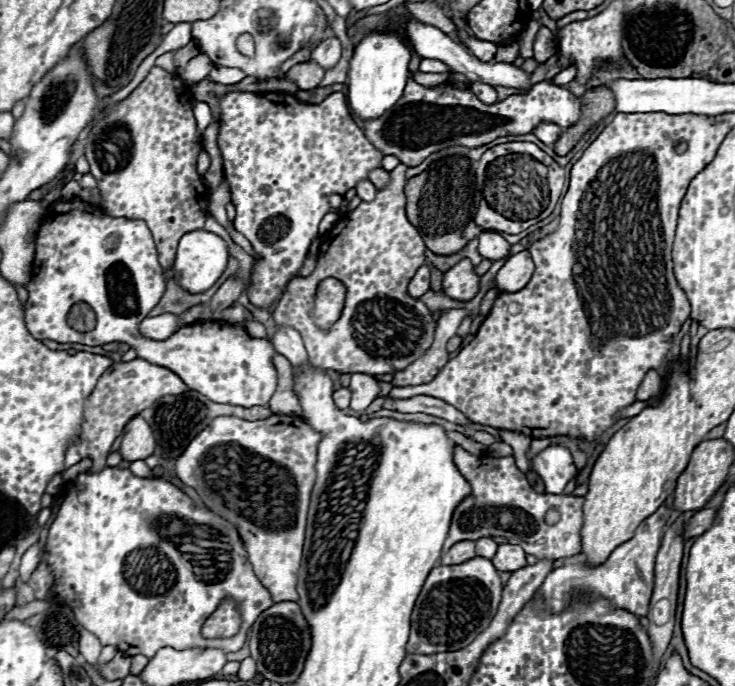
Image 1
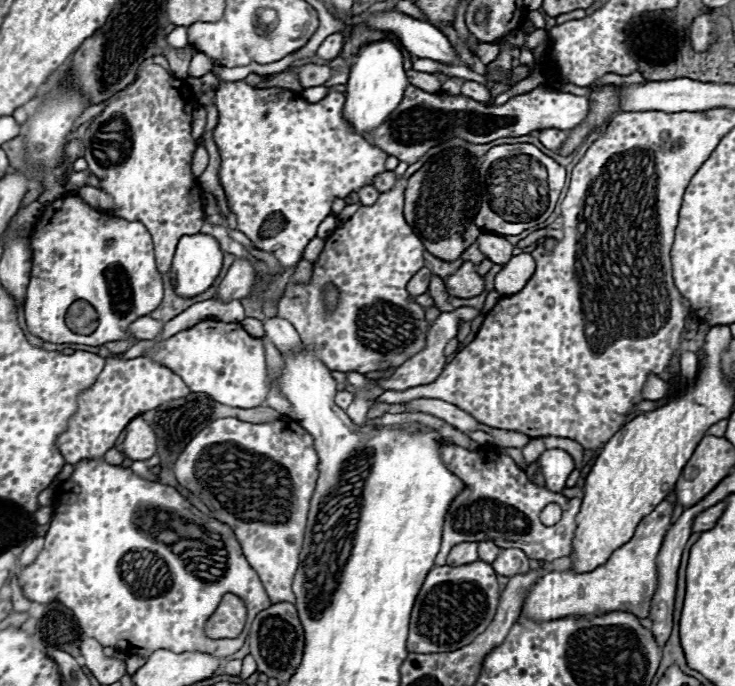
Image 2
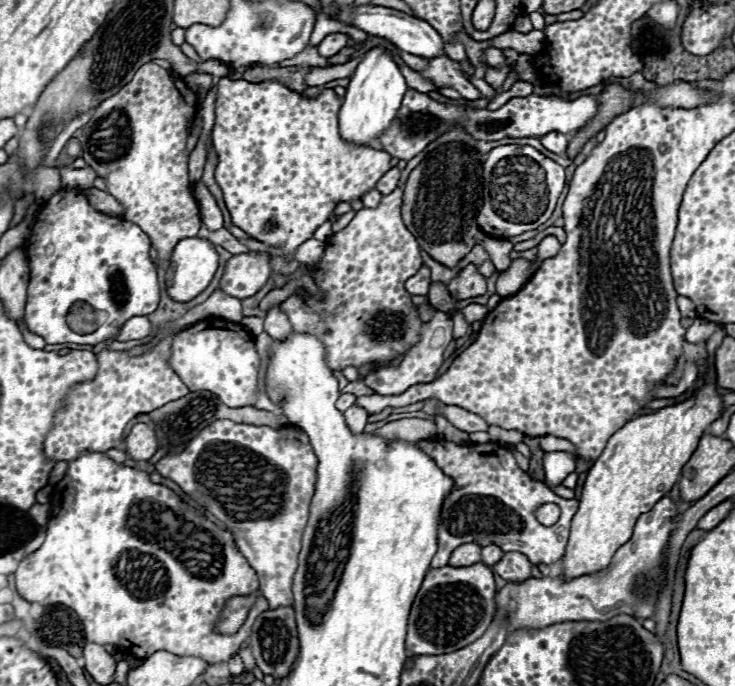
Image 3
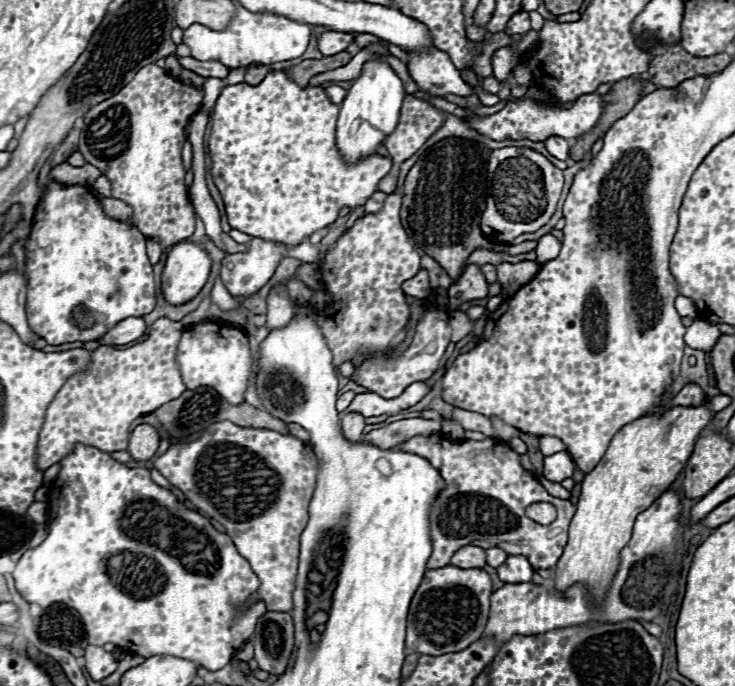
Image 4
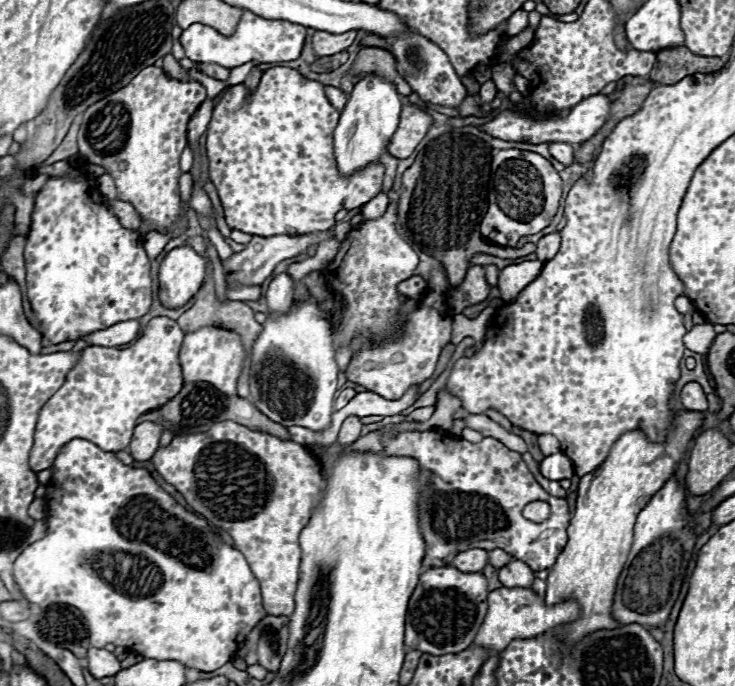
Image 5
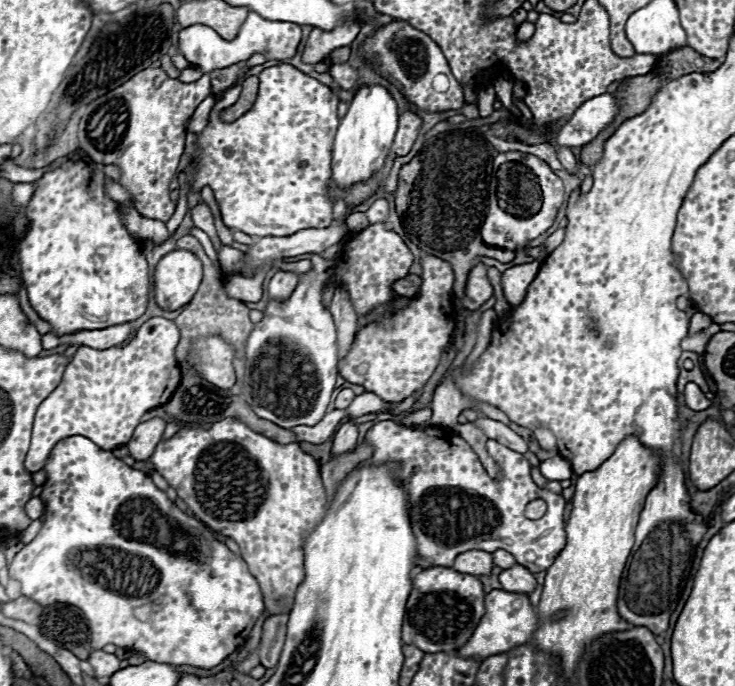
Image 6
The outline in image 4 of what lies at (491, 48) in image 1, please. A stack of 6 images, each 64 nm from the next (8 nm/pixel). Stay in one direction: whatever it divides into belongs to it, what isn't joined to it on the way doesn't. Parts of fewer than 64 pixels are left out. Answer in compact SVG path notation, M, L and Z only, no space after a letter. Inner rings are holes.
M506 46L506 48L500 48L492 54L492 68L494 68L494 76L504 82L512 72L514 72L514 66L516 66L516 58L518 58L518 52L512 48L512 46Z

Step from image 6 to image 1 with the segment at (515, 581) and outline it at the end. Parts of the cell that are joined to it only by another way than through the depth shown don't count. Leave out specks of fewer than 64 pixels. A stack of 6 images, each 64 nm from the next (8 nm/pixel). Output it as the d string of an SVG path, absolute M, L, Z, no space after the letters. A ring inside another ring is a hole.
M500 544L496 556L492 558L492 564L498 572L514 572L526 566L526 552L520 546L514 544Z

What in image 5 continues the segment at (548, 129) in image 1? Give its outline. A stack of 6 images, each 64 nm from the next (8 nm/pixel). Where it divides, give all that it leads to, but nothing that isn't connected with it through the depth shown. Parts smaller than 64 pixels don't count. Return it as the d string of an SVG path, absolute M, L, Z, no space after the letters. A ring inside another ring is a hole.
M548 142L548 148L550 148L550 154L552 154L558 162L562 162L562 164L566 164L566 166L570 166L570 164L574 162L572 146L570 146L570 144L566 144L566 142Z

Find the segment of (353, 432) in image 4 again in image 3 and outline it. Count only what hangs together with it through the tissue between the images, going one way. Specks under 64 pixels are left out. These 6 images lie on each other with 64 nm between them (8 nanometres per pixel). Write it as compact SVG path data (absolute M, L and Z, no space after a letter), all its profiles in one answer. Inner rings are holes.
M350 406L346 412L344 412L344 416L346 416L346 424L348 424L348 428L354 432L354 434L362 434L364 432L364 426L366 426L366 418L368 418L368 414L366 414L366 410L362 410L362 406Z

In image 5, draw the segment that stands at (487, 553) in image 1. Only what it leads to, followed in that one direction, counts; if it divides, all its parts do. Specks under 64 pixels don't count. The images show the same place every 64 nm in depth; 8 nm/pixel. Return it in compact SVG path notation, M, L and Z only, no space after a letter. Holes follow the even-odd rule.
M500 548L490 550L488 554L490 554L490 564L492 564L494 568L502 568L502 566L506 566L506 564L512 560L512 556L510 556L510 554L506 554L506 552L504 552L504 550L500 550Z

